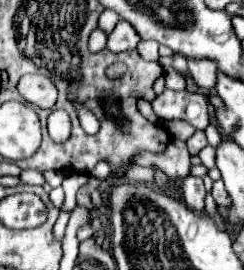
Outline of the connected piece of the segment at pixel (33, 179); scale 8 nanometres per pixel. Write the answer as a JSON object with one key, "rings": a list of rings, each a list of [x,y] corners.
{"rings":[[[36,169],[22,171],[20,179],[22,179],[22,183],[28,183],[28,185],[44,185],[44,175],[40,171],[36,171]]]}

